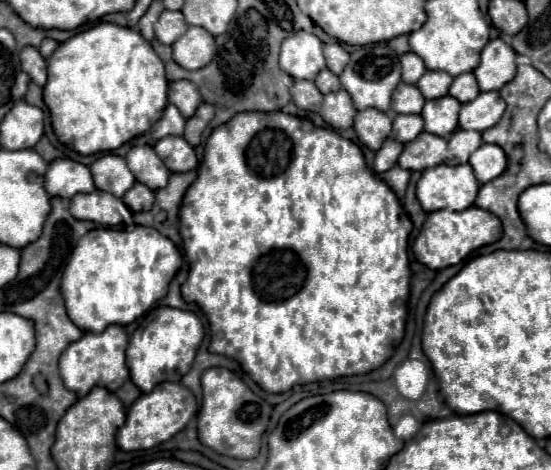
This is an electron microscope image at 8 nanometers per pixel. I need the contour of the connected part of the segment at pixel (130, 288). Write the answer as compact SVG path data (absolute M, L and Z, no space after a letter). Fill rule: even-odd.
M137 226L133 232L113 230L113 228L95 228L89 234L85 234L85 238L79 240L63 272L61 294L65 300L67 316L83 332L101 332L105 330L105 326L111 326L111 324L127 326L139 316L143 316L157 300L161 300L167 294L167 286L177 274L179 266L181 266L179 250L167 236L159 234L155 228Z

